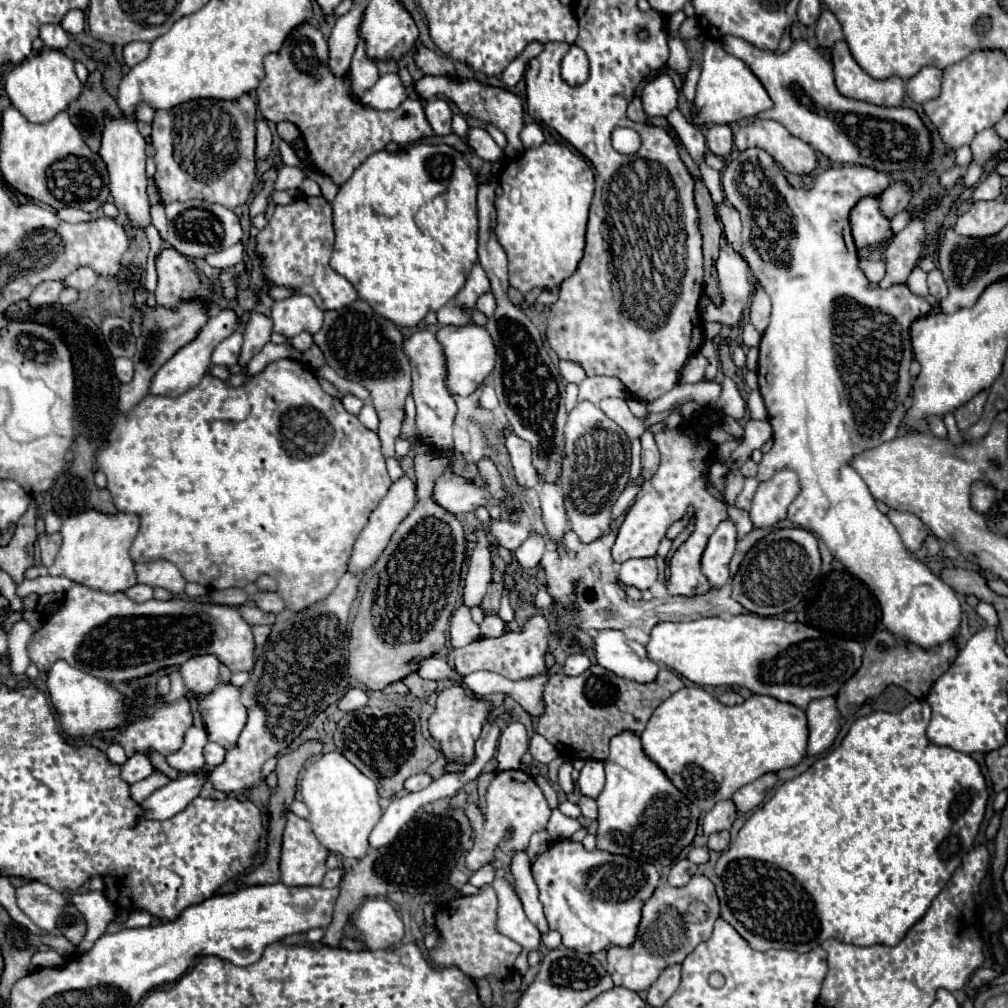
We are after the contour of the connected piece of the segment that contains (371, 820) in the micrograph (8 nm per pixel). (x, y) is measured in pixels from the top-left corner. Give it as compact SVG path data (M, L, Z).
M329 752L305 768L301 794L311 812L313 832L329 852L343 858L363 858L367 854L369 834L381 818L379 794L371 778L361 774L343 754Z

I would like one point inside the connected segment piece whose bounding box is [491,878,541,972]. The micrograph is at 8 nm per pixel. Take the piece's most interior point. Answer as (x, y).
(512, 922)

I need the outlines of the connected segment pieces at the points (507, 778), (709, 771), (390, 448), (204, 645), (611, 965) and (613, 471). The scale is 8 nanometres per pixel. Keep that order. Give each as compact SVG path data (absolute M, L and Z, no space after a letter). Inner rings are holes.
M507 770L507 772L499 772L491 786L489 786L489 802L487 802L487 812L481 814L479 810L471 810L467 804L467 796L459 794L453 798L453 804L457 806L465 806L465 812L473 824L475 830L475 844L471 848L471 852L467 854L467 868L477 870L483 864L489 864L493 860L493 852L495 848L505 848L505 852L509 856L513 856L513 852L517 850L525 850L529 844L529 838L533 832L537 830L545 830L551 808L547 806L547 800L541 792L541 788L535 784L535 780L523 772L523 770ZM507 828L513 828L513 838L505 840L505 832Z
M683 688L669 696L649 718L647 728L641 734L643 750L665 770L673 784L701 810L711 810L717 802L729 800L735 790L761 778L769 772L779 772L783 768L793 768L801 764L807 754L809 726L805 710L781 702L771 696L749 696L743 704L725 706L703 688Z
M355 300L351 306L325 312L323 328L313 334L313 342L321 348L325 362L343 378L359 382L371 392L373 406L379 414L379 440L385 458L395 456L395 438L403 422L403 404L411 392L411 362L403 352L405 336L387 318L373 312L365 300Z
M73 584L61 608L45 618L41 630L29 642L29 658L39 670L49 670L55 660L65 660L105 682L123 682L147 676L167 666L181 666L197 654L215 654L231 672L253 668L251 626L233 606L191 600L133 602L123 592L107 594L83 584Z
M693 876L689 884L681 888L673 886L657 886L653 896L643 904L641 922L637 930L637 938L631 946L611 946L607 950L607 972L613 978L615 986L629 988L633 992L649 990L649 986L659 978L659 974L673 966L681 964L697 944L705 942L713 932L713 922L719 918L719 900L715 894L715 886L705 876ZM693 904L701 904L705 916L693 916Z
M577 404L565 424L565 460L561 488L571 528L581 542L593 542L609 528L611 506L629 484L629 438L595 404Z

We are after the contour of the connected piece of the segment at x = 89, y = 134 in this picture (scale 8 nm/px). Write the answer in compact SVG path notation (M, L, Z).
M89 72L87 82L81 86L81 94L73 100L67 108L71 122L81 132L87 146L97 152L101 140L101 126L103 126L103 110L111 116L121 116L117 102L103 90L101 86L101 72Z

